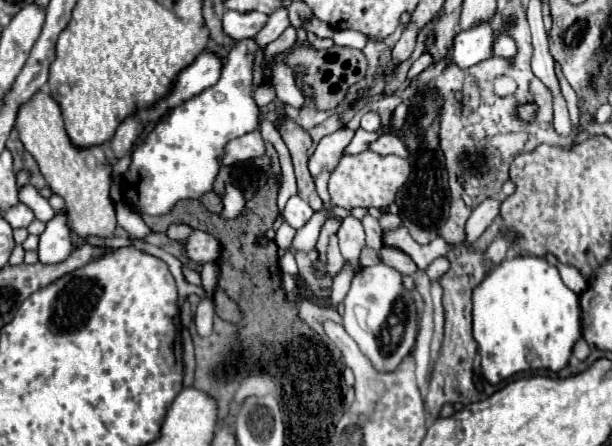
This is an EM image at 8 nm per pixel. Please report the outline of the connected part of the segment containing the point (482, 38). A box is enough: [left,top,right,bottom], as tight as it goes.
[452,20,514,68]

